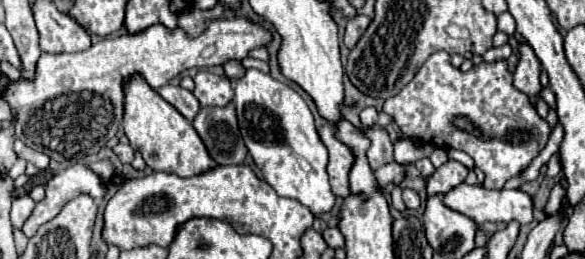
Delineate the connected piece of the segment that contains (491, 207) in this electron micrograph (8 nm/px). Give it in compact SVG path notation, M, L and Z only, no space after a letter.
M462 182L460 186L454 186L452 190L448 190L448 194L442 194L442 202L444 206L472 218L478 226L482 226L484 222L510 222L514 218L520 224L532 222L532 198L522 190L488 190L478 184L472 186Z

